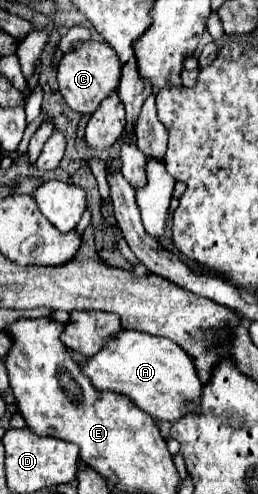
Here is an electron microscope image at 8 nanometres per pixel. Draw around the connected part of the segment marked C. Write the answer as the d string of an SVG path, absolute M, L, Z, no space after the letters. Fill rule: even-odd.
M78 40L72 44L72 50L66 52L58 62L56 78L66 104L84 116L90 116L98 108L98 104L118 88L120 60L104 40Z

